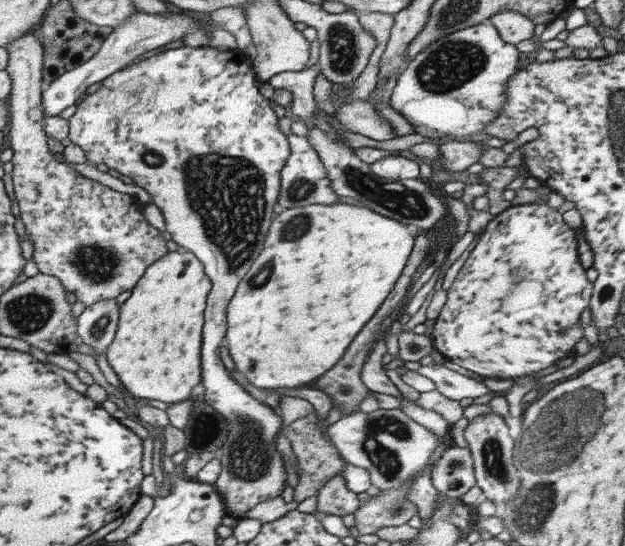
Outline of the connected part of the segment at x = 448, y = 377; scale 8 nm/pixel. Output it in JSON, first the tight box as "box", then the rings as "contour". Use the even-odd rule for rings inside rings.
{"box":[419,348,491,401],"contour":[[[432,348],[430,354],[435,362],[434,366],[421,366],[419,372],[421,376],[427,376],[429,380],[436,384],[437,392],[441,392],[443,396],[450,398],[451,400],[459,401],[462,398],[477,398],[484,394],[491,392],[481,381],[475,381],[467,376],[462,376],[448,370],[445,367],[445,363],[448,361],[442,354]]]}

